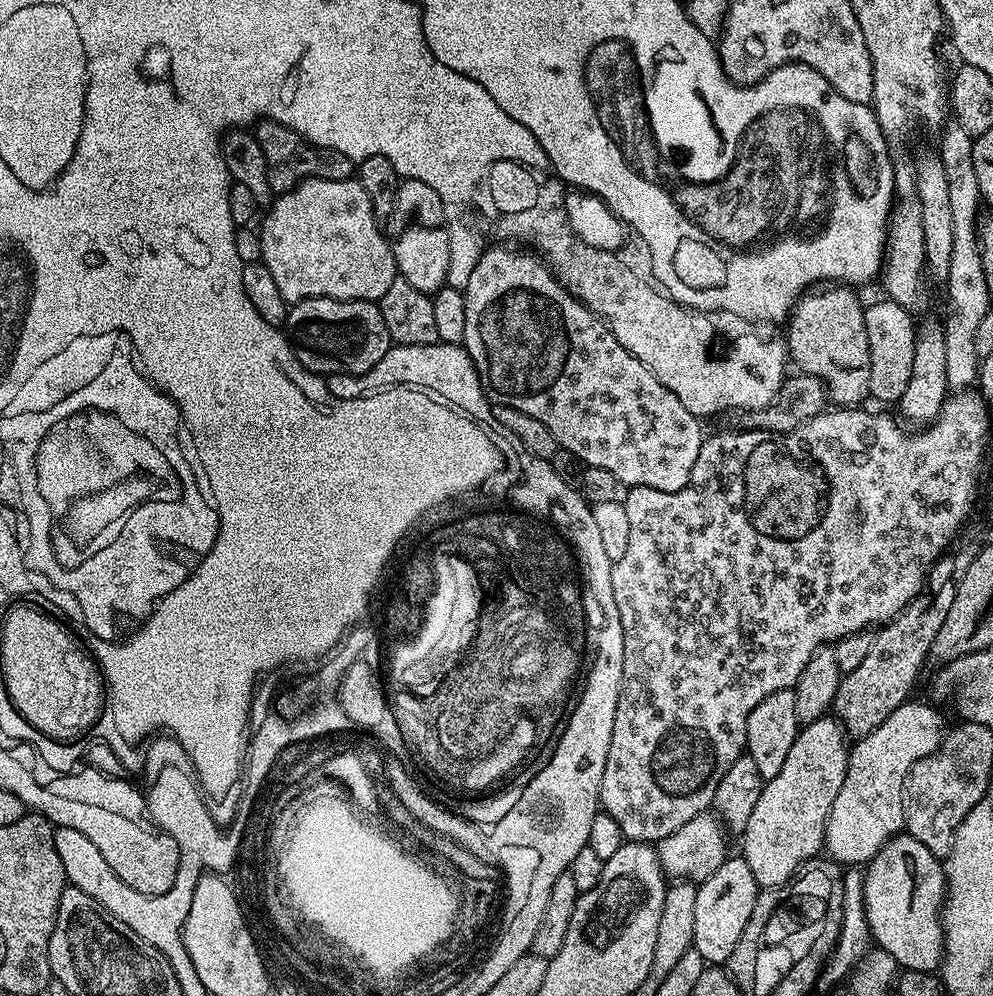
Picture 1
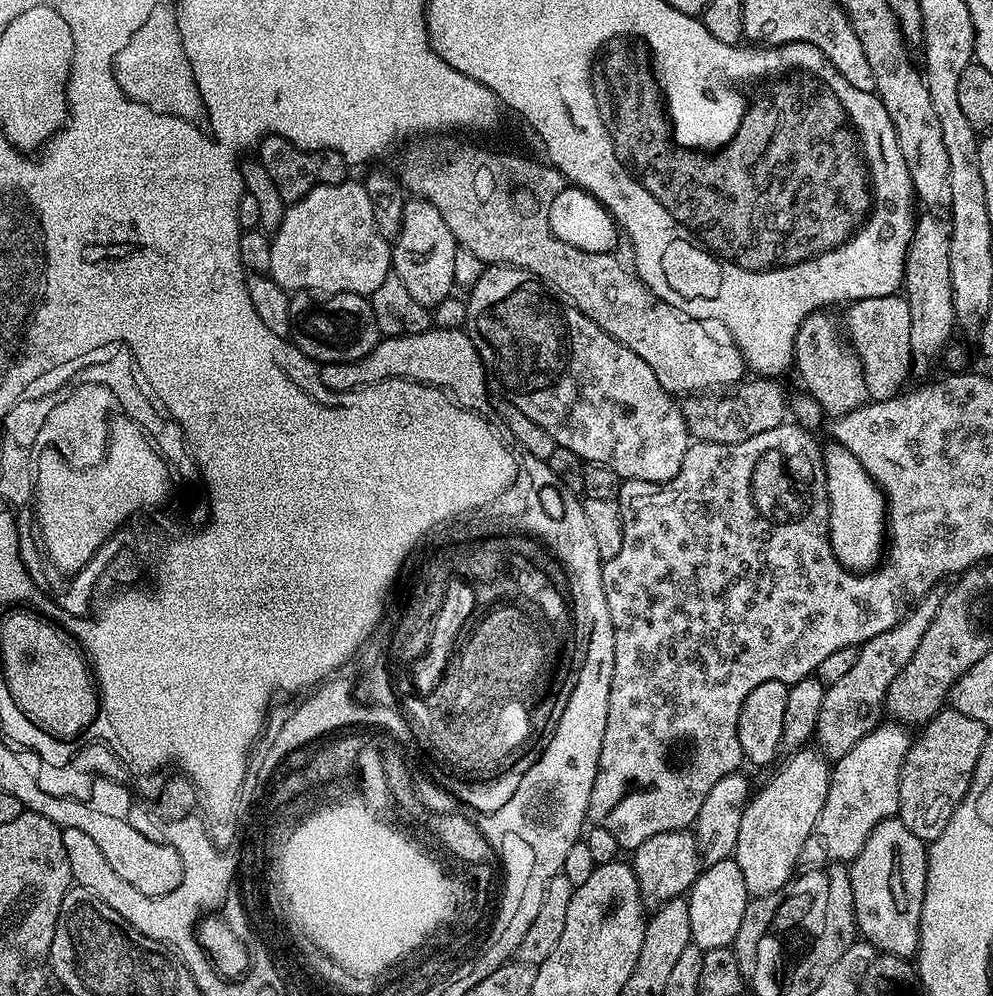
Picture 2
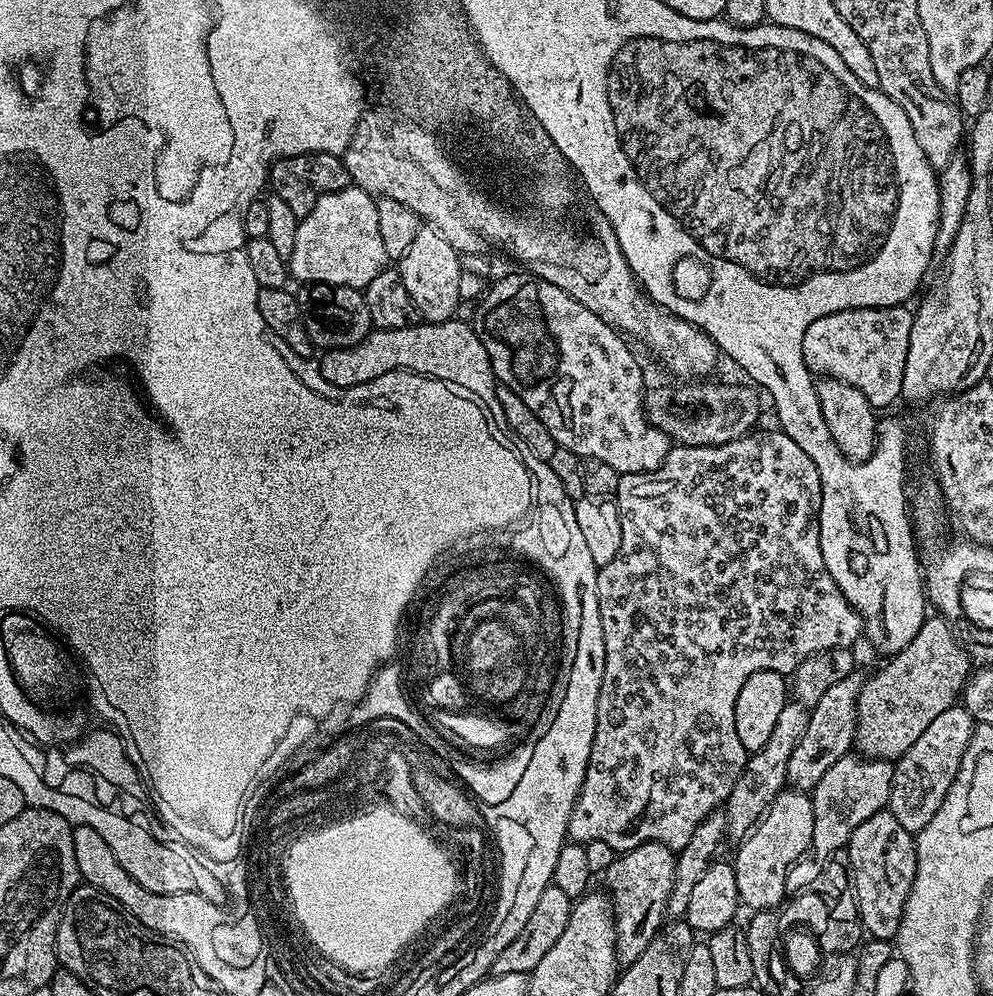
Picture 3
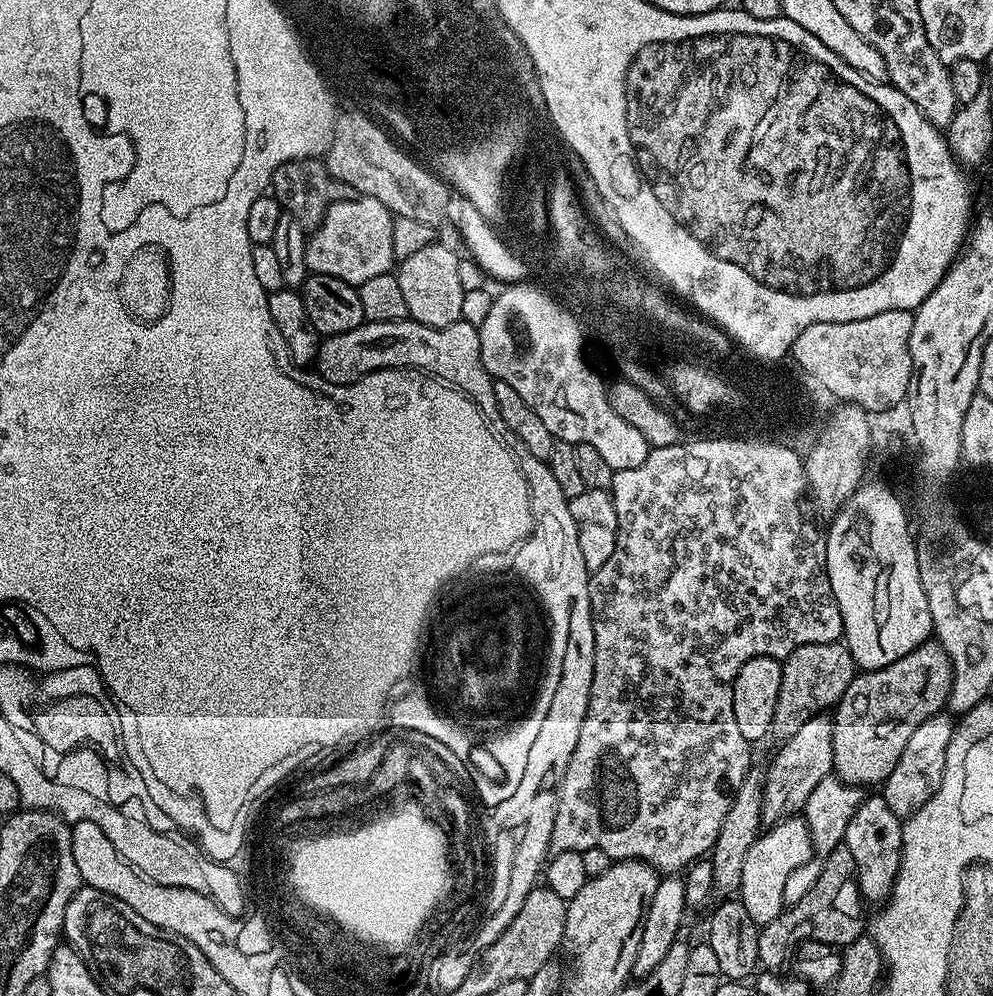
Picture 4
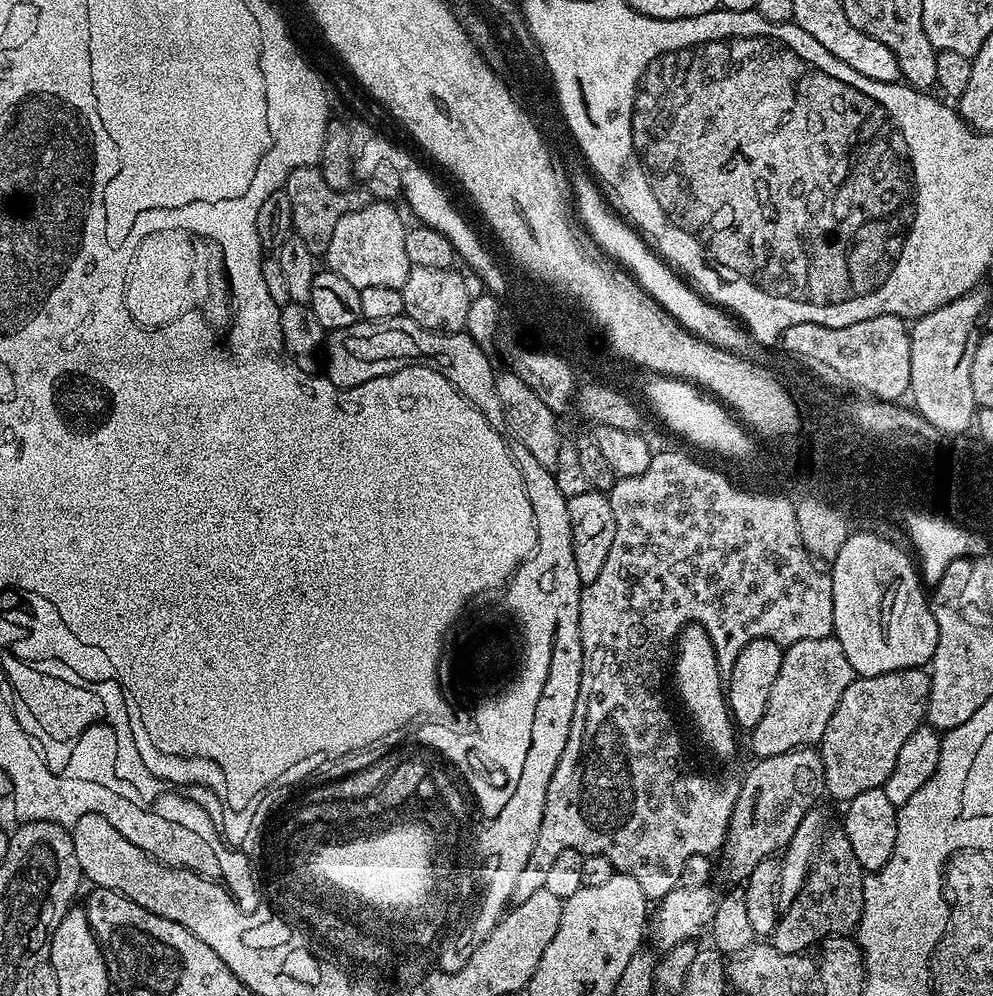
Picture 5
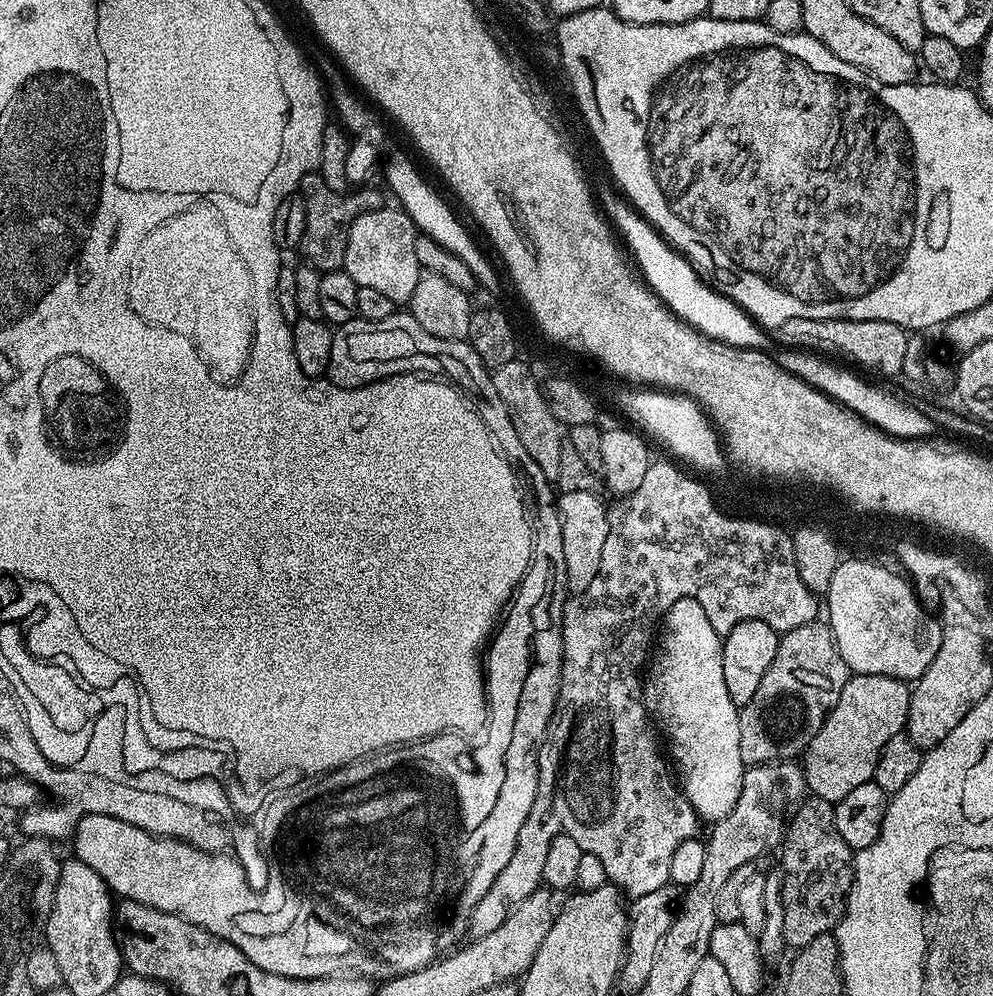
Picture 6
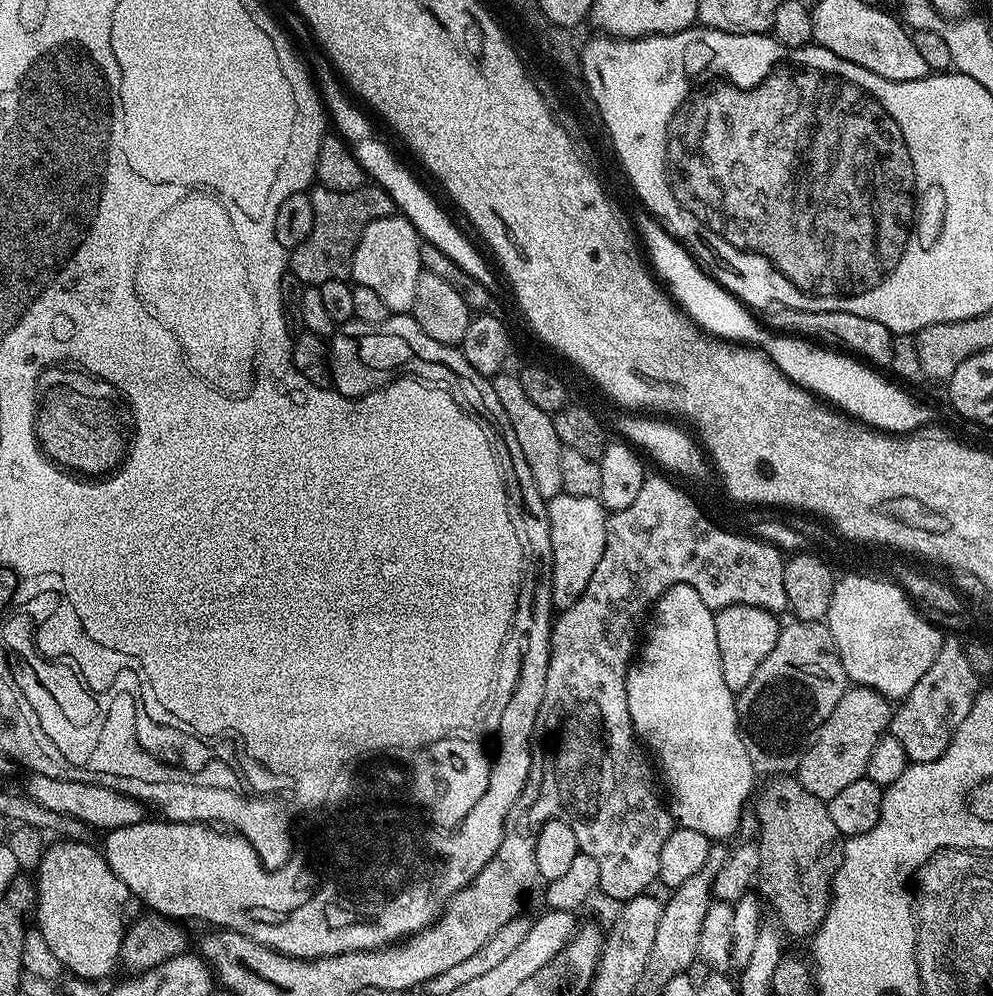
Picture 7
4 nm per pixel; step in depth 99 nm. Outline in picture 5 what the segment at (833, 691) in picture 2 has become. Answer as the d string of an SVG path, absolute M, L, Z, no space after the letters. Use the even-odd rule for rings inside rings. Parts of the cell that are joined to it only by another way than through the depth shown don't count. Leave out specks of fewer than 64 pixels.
M815 747L786 750L786 754L766 756L755 763L740 780L738 798L724 838L722 857L725 885L728 886L743 885L758 862L783 853L802 818L806 818L811 808L817 807L819 800L816 799L825 795L824 767Z

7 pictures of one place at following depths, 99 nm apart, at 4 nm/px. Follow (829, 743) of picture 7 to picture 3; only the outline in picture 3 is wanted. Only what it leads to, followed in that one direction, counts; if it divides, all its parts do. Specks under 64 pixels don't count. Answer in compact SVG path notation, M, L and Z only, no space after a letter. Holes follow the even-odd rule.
M939 614L929 615L922 630L918 630L914 642L910 642L901 652L891 657L881 672L874 673L872 677L869 675L865 679L856 703L854 748L859 755L869 760L895 762L902 754L906 754L906 750L910 750L910 746L914 746L914 741L920 737L922 730L926 730L926 726L930 726L930 722L934 722L934 718L938 718L942 710L957 707L974 664L951 627L953 628L953 625L945 617Z

